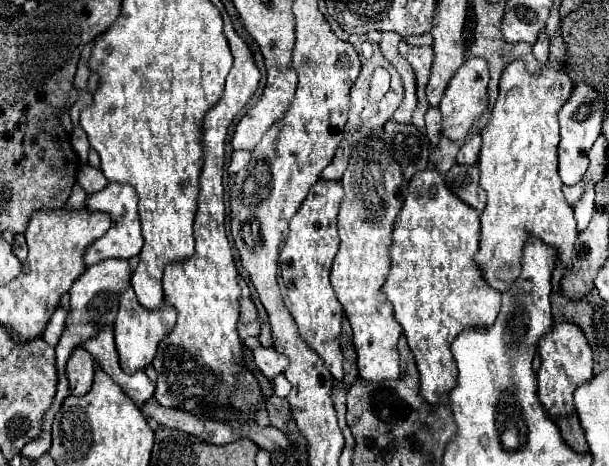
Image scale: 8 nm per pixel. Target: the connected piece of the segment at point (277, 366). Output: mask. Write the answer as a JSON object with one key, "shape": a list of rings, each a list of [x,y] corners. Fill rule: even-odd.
{"shape":[[[264,346],[254,350],[254,362],[260,368],[260,372],[268,378],[282,374],[288,366],[288,358],[284,354],[280,354],[276,348],[264,348]]]}

